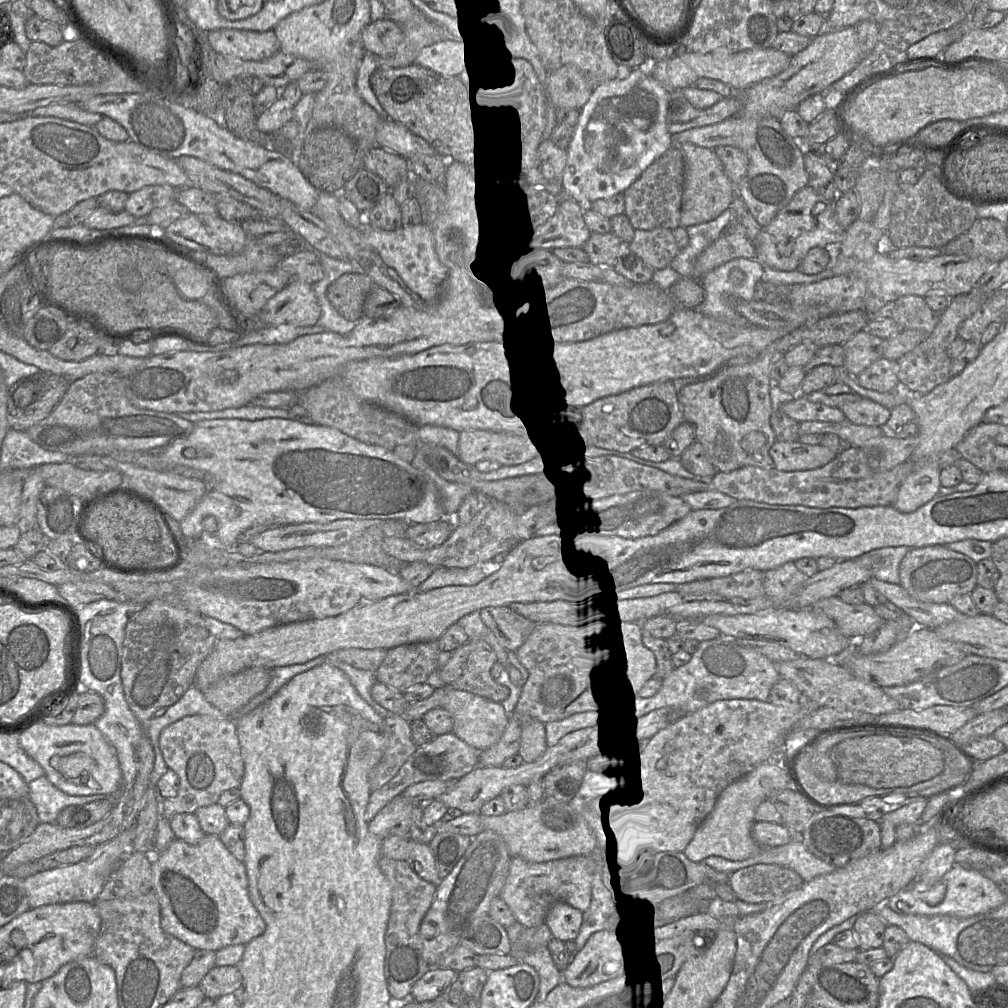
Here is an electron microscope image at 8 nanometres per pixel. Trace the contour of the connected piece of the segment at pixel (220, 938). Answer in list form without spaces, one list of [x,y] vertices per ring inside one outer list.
[[[206,834],[196,845],[175,838],[168,848],[152,857],[153,892],[161,908],[161,927],[195,950],[217,952],[230,945],[248,944],[263,934],[266,924],[250,900],[244,862],[236,859],[219,836]]]

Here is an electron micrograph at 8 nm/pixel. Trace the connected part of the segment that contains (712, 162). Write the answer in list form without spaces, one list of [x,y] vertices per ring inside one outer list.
[[[684,143],[679,145],[684,160],[684,191],[682,195],[680,226],[702,224],[714,220],[732,206],[736,187],[726,175],[715,151]]]

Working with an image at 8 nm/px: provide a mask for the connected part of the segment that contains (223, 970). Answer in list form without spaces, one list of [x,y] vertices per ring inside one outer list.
[[[215,966],[211,968],[199,983],[206,998],[213,1000],[229,994],[243,984],[238,966]]]

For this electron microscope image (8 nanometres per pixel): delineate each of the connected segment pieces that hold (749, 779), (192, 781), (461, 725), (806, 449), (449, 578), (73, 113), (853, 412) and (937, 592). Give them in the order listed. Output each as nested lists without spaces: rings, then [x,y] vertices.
[[[781,752],[776,753],[776,757],[771,761],[759,764],[750,772],[729,784],[719,794],[712,811],[698,826],[692,840],[683,851],[687,859],[695,863],[700,863],[707,857],[717,856],[731,861],[740,861],[755,855],[763,847],[753,839],[751,833],[753,824],[755,823],[754,815],[756,808],[774,792],[785,789],[794,790],[794,784],[783,767],[781,761],[783,757],[785,757],[785,754]]]
[[[200,714],[185,716],[162,730],[159,745],[168,768],[179,777],[178,794],[173,798],[161,799],[161,815],[167,819],[175,814],[195,813],[200,807],[217,803],[224,791],[239,789],[244,775],[244,761],[236,724],[231,718],[216,719]]]
[[[450,690],[442,708],[453,717],[452,733],[478,751],[484,751],[498,742],[510,720],[501,703],[462,690]]]
[[[776,441],[769,449],[774,468],[779,471],[805,471],[820,468],[837,456],[827,447]]]
[[[486,562],[469,568],[435,568],[434,572],[412,591],[427,592],[449,586],[471,586],[499,569],[501,565]]]
[[[50,104],[32,111],[19,113],[18,116],[22,116],[22,119],[27,117],[55,117],[90,127],[95,127],[103,118],[103,115],[88,112],[78,104]]]
[[[866,398],[844,404],[839,409],[849,422],[873,427],[883,427],[891,413],[891,409]]]
[[[945,545],[911,548],[899,566],[899,585],[912,597],[928,603],[950,603],[960,594],[970,594],[977,585],[977,564]]]

